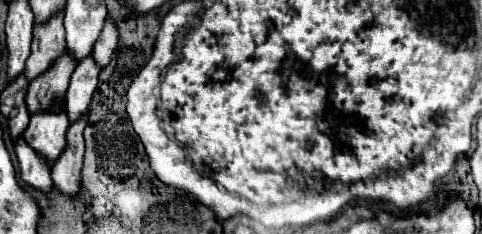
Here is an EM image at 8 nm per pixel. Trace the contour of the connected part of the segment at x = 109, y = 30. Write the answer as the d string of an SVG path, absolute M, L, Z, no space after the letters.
M108 18L106 24L104 24L104 30L102 30L102 34L100 34L100 40L96 42L94 52L92 52L92 56L94 56L94 60L96 60L96 64L98 64L100 68L108 66L108 62L110 62L110 58L112 58L112 52L116 50L116 44L118 44L118 28L116 28L116 26L112 24L112 20Z

